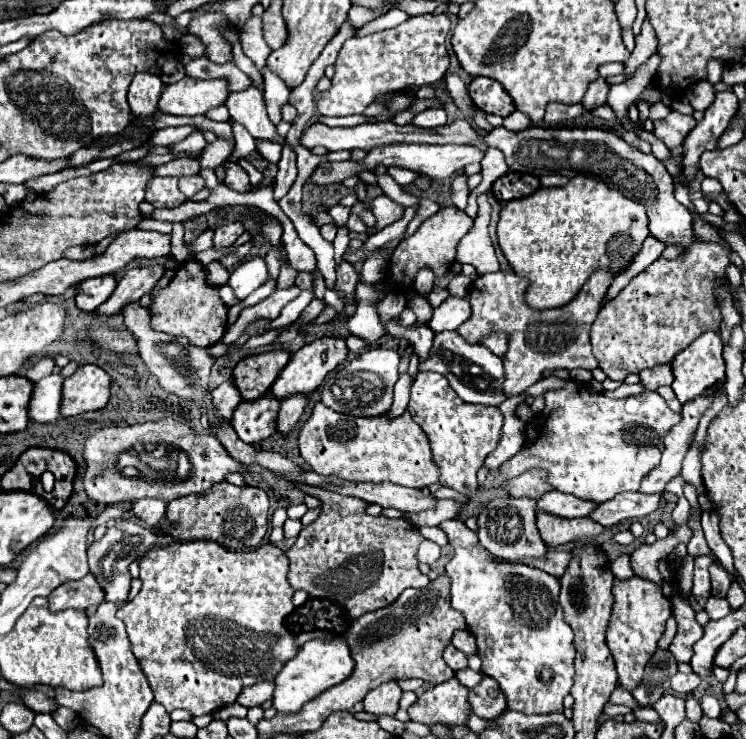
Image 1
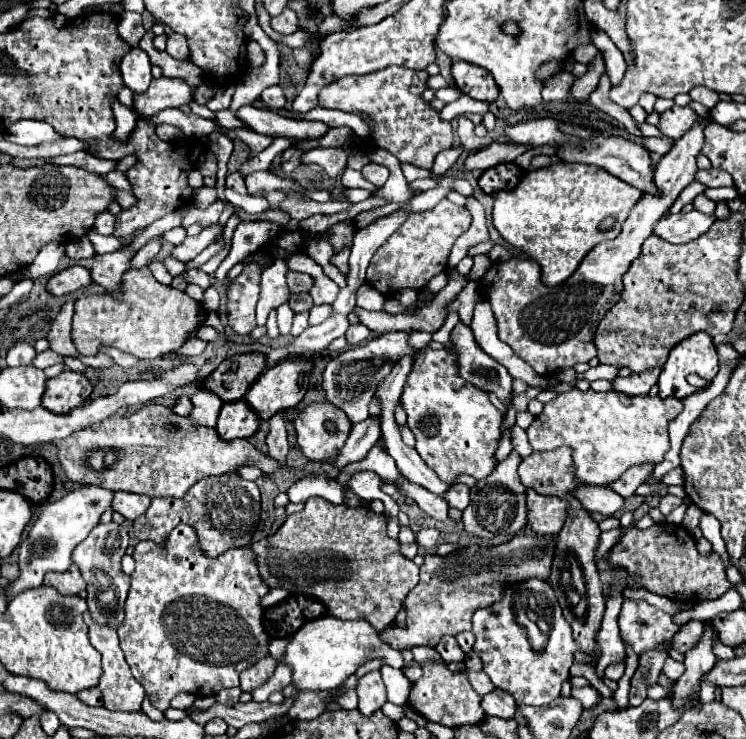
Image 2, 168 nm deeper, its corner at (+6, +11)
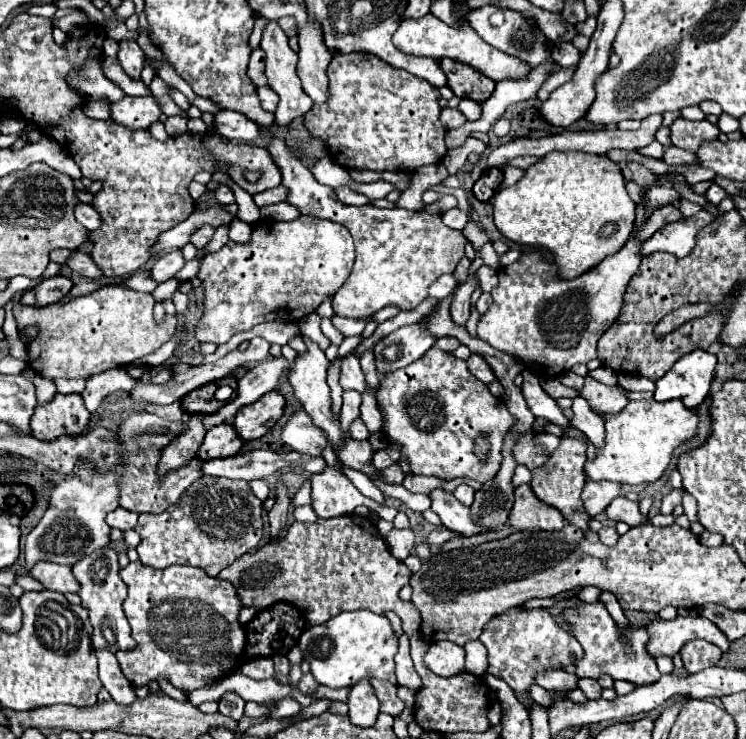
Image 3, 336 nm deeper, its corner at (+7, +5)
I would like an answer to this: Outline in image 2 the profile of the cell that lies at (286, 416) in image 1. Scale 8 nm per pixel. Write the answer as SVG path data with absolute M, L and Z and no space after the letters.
M276 413L274 419L268 421L270 423L270 433L266 437L266 445L268 445L268 455L278 461L282 467L286 467L286 455L288 455L288 441L286 441L286 419L284 413Z

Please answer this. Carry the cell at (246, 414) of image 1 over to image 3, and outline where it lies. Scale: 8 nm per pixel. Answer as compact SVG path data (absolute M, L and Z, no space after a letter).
M219 423L219 427L211 427L211 431L207 431L205 441L199 447L197 455L203 461L215 459L215 457L231 457L239 453L241 445L243 441L237 435L235 427L231 423Z

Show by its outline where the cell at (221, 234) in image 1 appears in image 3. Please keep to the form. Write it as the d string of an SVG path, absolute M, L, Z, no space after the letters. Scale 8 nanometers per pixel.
M181 249L165 253L163 257L157 259L157 263L151 267L151 275L157 281L167 281L169 277L173 277L175 273L179 273L185 265L185 257L181 253Z

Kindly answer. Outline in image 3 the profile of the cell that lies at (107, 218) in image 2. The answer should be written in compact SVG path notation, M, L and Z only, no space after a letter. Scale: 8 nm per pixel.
M85 203L77 205L77 221L85 225L89 231L95 231L101 227L101 217L97 215L93 205L85 205Z

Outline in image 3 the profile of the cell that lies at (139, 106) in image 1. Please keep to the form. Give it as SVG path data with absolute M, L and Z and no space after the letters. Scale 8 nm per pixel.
M121 41L121 49L119 49L117 59L119 59L123 71L131 79L135 79L135 81L141 79L141 71L145 67L145 53L135 41Z

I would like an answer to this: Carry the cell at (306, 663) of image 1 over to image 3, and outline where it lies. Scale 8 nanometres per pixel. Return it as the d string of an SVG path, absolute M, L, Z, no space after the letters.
M367 609L359 611L343 611L331 617L327 623L313 625L299 637L297 647L301 651L319 651L305 653L305 659L311 665L311 675L325 687L341 689L351 687L359 679L375 677L395 683L395 655L397 655L397 639L391 633L391 623L387 617L377 615Z

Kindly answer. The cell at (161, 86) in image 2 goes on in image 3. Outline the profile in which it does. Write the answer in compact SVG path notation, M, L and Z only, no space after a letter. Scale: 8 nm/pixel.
M153 95L123 97L113 103L111 117L129 129L149 129L161 117L161 105Z

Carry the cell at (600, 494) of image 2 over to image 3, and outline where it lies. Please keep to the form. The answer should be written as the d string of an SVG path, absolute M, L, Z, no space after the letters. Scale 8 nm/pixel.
M617 497L611 501L611 505L605 509L605 515L613 521L625 521L629 527L637 527L649 521L649 517L643 517L639 513L637 503L625 499L625 497Z

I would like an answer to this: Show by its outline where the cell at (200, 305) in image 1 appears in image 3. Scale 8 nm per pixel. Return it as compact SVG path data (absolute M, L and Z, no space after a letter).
M105 285L89 295L47 307L27 307L17 303L13 307L13 315L19 329L27 325L41 327L41 333L27 347L29 365L39 375L47 379L87 379L93 373L129 365L139 357L147 357L173 337L177 329L177 317L165 315L163 323L157 323L151 313L153 305L155 299L151 293L133 291L125 285Z

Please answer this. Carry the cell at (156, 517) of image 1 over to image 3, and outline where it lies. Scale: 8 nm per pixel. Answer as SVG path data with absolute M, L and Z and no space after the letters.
M117 507L115 511L111 511L107 515L107 523L109 523L109 527L117 527L117 529L125 531L125 529L133 529L137 525L137 517L139 515L135 515L133 511Z

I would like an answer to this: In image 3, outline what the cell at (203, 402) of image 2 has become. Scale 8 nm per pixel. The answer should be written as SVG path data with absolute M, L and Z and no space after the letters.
M189 415L189 419L191 419L191 427L187 427L187 431L179 435L179 439L173 439L163 449L161 463L159 463L159 475L185 465L189 459L197 455L197 449L201 447L207 431L203 431L203 415Z

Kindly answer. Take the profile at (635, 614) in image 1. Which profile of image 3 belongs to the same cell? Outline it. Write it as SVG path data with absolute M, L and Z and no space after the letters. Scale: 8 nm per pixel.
M701 615L677 617L673 621L653 619L645 625L645 629L649 633L647 653L655 657L673 657L685 643L693 639L705 639L709 643L715 643L723 653L729 649L729 641L721 633L721 629L715 627L715 623L711 623L709 619L703 619Z

